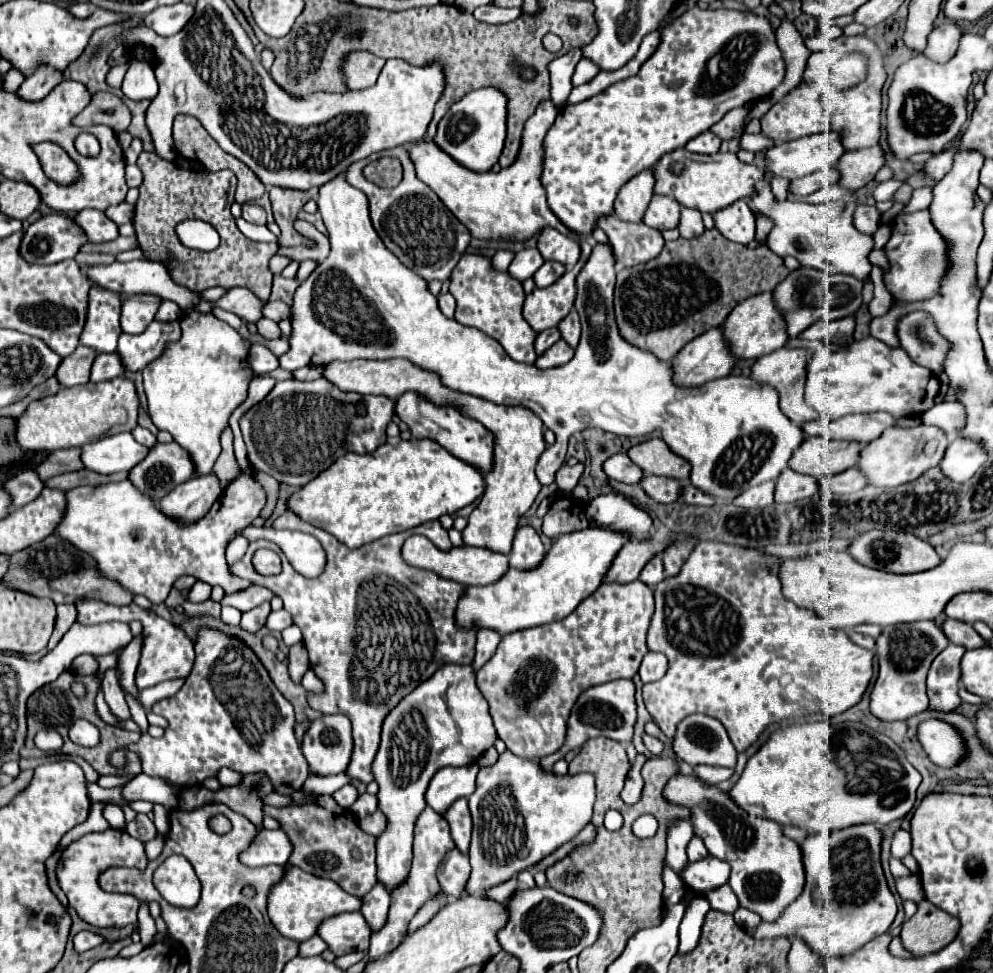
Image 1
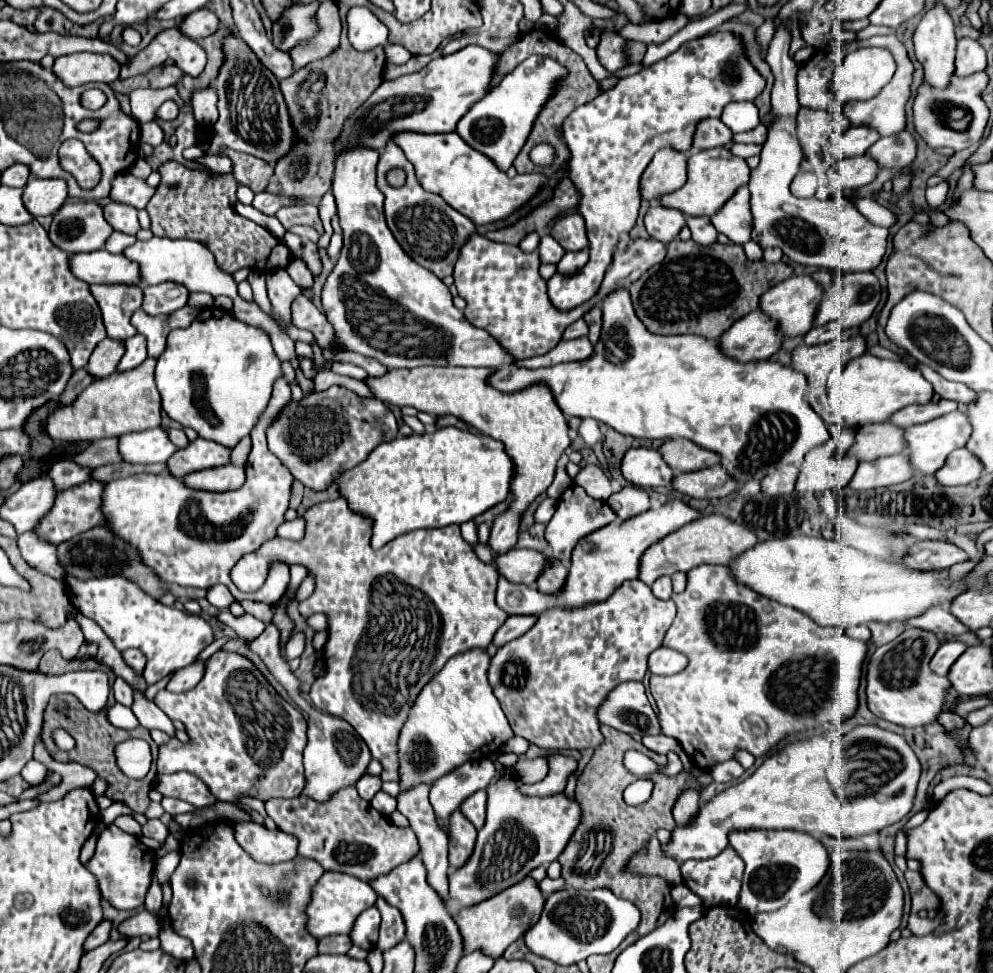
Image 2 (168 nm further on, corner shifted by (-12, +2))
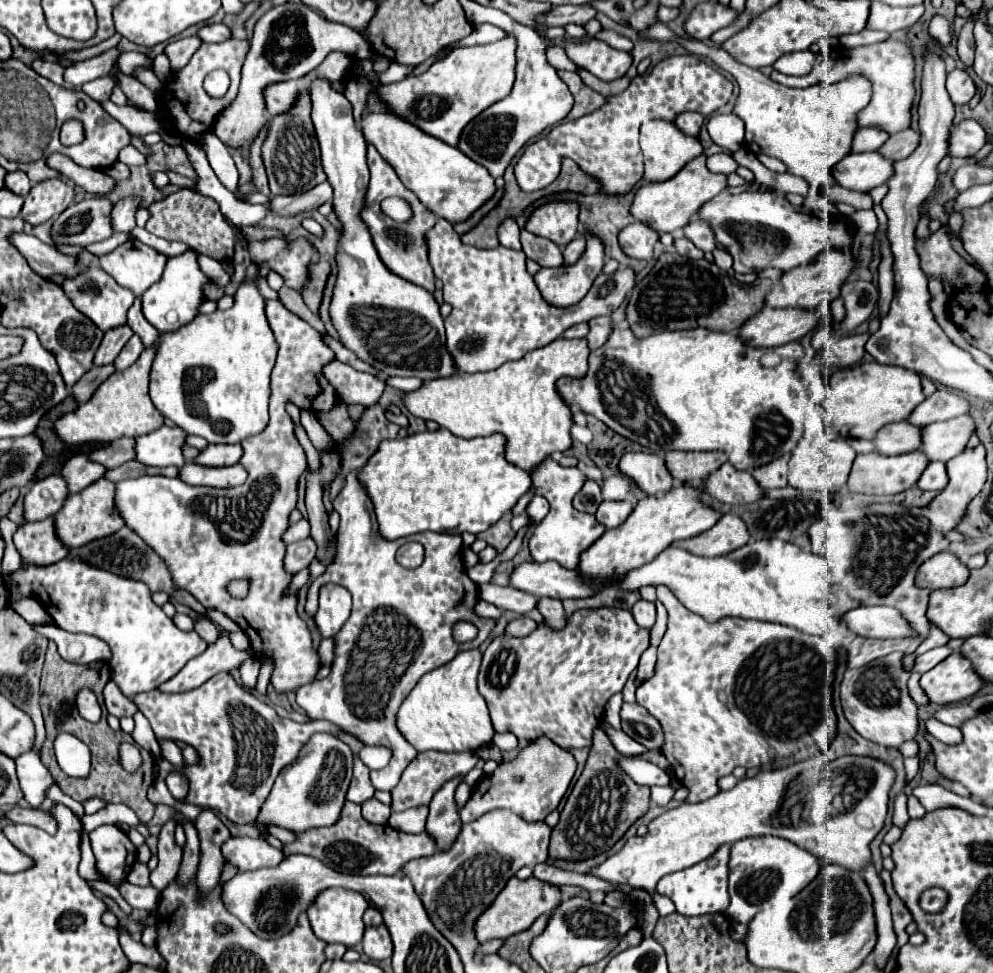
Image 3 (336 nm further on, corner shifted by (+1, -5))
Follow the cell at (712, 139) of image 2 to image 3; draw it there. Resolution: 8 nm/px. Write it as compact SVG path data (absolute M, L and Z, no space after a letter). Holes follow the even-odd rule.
M687 111L687 113L681 113L681 115L675 117L675 125L685 135L691 135L691 137L699 137L701 123L703 123L703 115L701 113L693 113L693 111Z

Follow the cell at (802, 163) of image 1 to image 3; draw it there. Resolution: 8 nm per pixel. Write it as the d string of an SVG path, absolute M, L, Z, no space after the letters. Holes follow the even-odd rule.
M863 127L855 133L855 143L853 143L853 153L863 153L863 151L877 151L885 141L889 139L889 133L877 127Z

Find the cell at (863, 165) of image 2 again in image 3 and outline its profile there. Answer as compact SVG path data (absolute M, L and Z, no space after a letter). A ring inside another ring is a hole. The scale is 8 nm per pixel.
M851 153L841 159L833 171L835 181L853 191L871 191L893 175L893 161L881 153Z

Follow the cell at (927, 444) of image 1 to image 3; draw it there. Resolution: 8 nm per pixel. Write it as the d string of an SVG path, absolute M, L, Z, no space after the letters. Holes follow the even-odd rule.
M961 415L949 421L931 423L923 429L923 453L931 461L949 461L963 453L969 437L975 433L975 421L969 415Z

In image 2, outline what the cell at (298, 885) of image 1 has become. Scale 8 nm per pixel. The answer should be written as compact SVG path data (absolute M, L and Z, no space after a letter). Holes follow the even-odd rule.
M324 872L322 878L312 888L312 898L304 910L306 928L316 938L324 938L332 934L348 934L352 930L356 916L364 912L366 908L374 906L376 898L378 894L372 892L372 888L362 880L348 876L348 874L340 874L340 872Z

